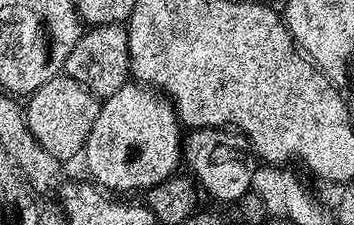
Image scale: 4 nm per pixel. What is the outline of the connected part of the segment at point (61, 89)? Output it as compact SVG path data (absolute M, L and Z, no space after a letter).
M59 74L29 95L27 102L24 111L28 127L44 151L61 162L67 162L68 159L84 150L85 140L89 138L89 133L93 130L101 101L83 85L65 74Z

